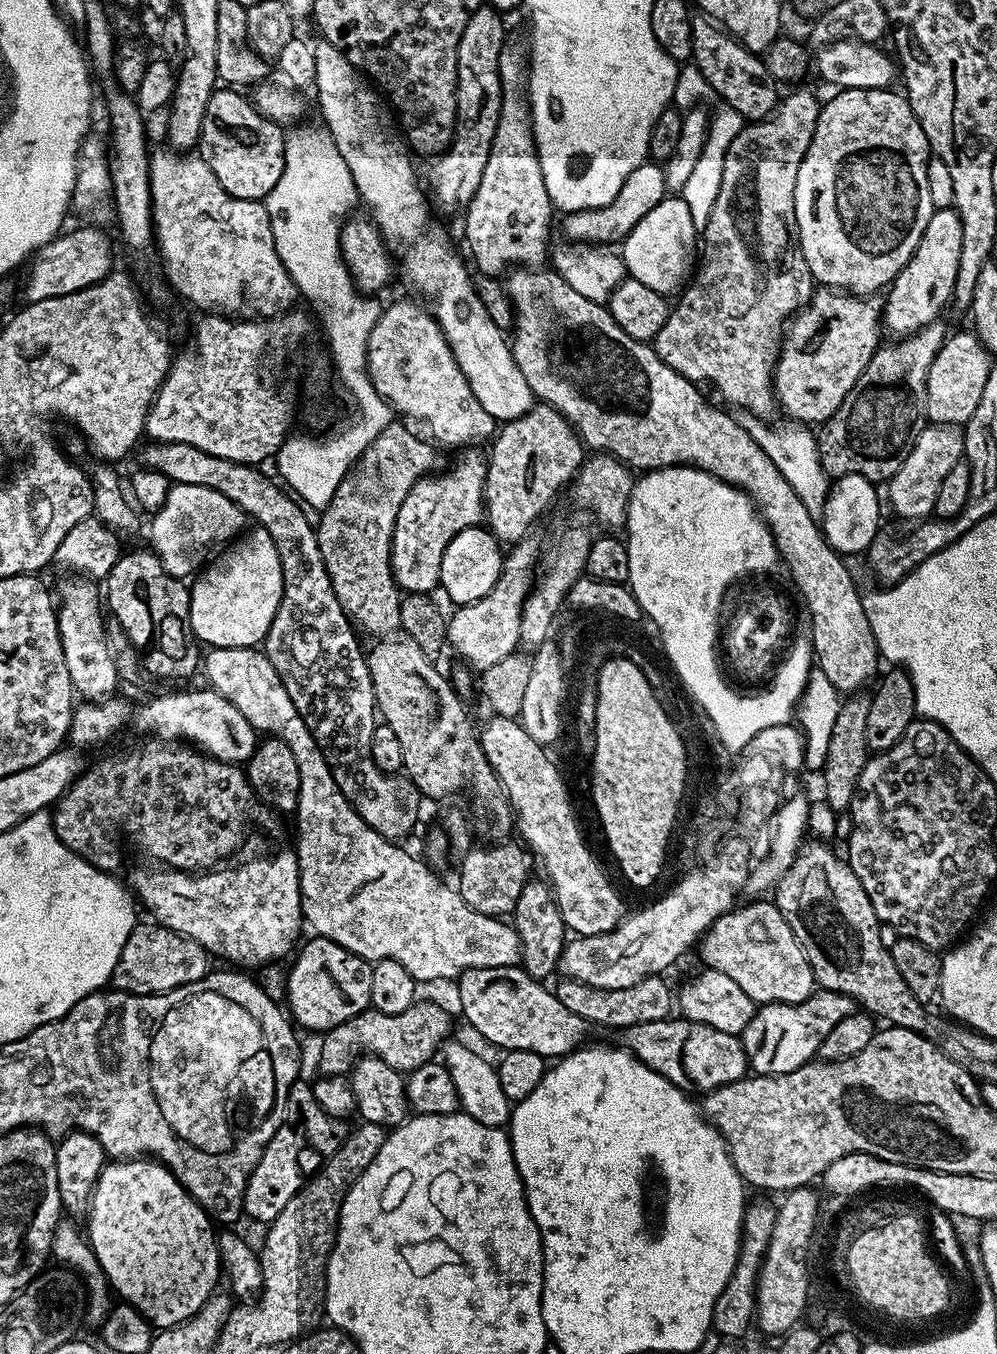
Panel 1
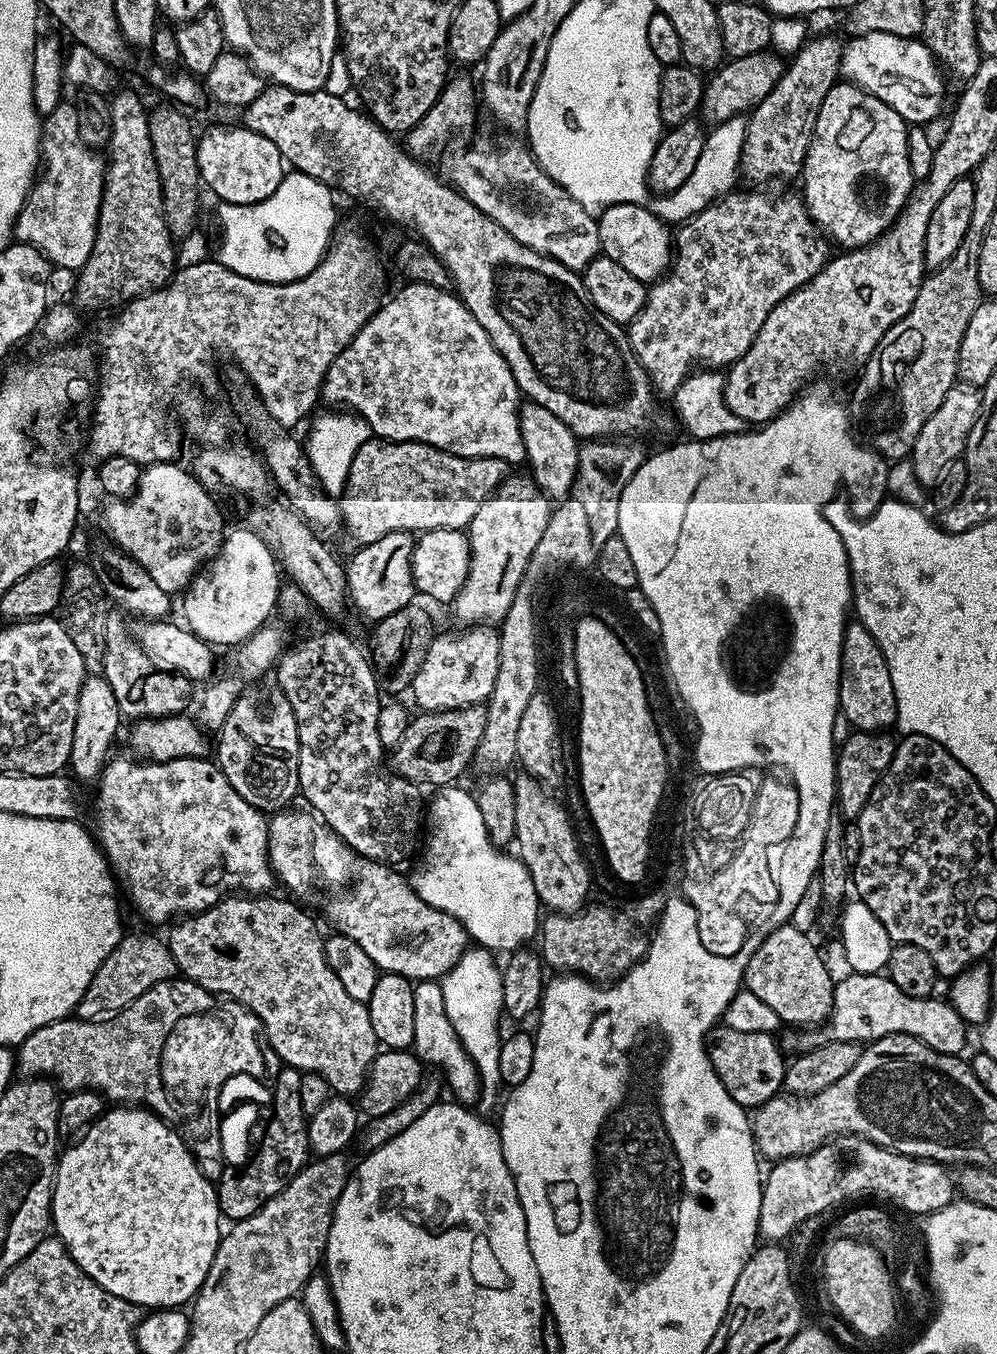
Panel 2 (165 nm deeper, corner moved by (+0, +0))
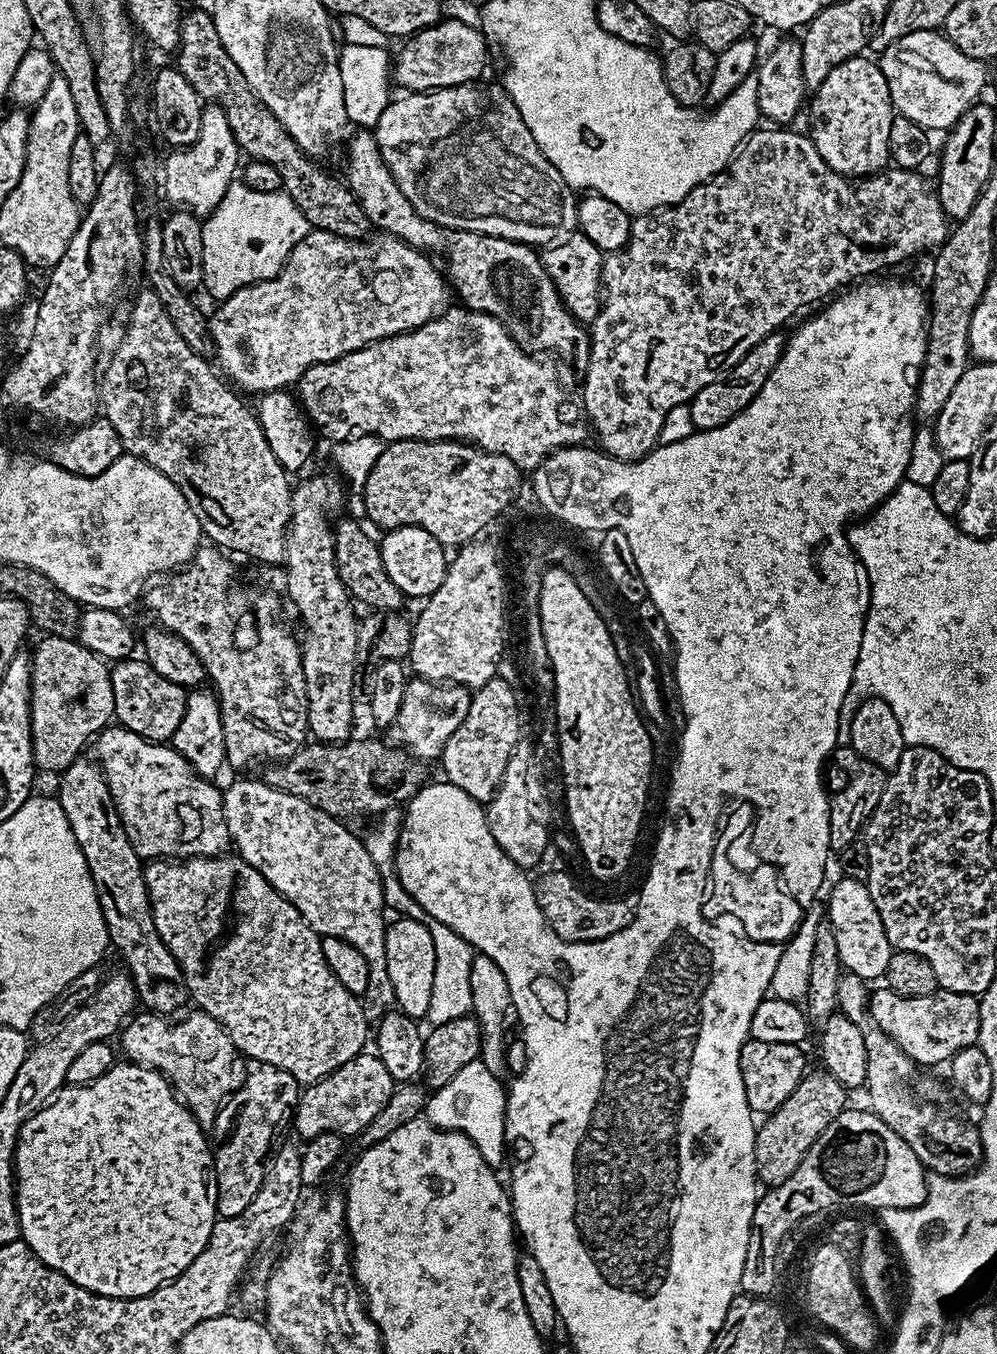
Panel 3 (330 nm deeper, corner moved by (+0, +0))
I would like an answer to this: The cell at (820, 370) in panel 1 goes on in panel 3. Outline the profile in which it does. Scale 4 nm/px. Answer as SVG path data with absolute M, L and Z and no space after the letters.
M777 330L769 334L765 340L758 342L738 366L734 366L722 379L710 382L710 386L702 386L698 394L690 402L692 412L692 422L696 430L706 428L717 428L726 422L730 422L748 403L762 390L762 386L768 378L770 372L778 366L780 355L784 352L786 336L783 331Z

